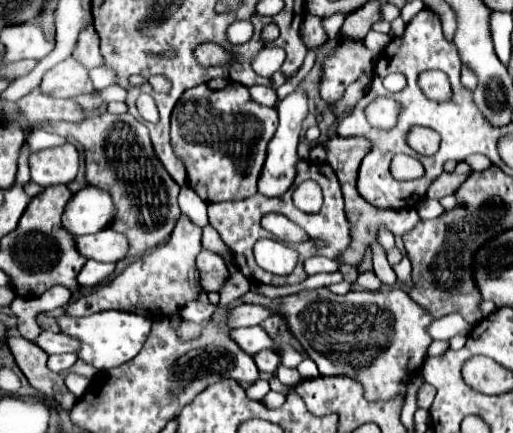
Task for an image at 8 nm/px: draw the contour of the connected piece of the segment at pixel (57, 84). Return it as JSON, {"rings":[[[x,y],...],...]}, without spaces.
{"rings":[[[73,57],[47,71],[39,83],[39,89],[51,97],[75,97],[93,93],[89,71],[83,65],[77,65]]]}

